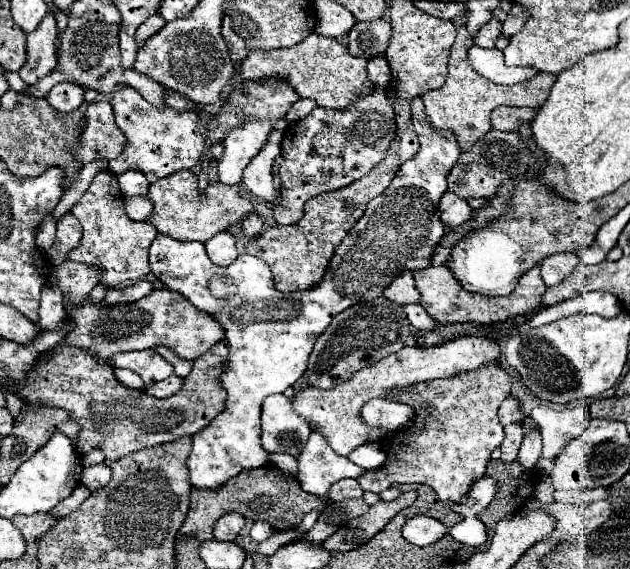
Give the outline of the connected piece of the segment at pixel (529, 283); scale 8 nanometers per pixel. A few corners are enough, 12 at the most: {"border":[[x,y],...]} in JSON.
{"border":[[448,266],[414,272],[420,306],[440,324],[506,322],[540,306],[532,266],[514,294],[472,294]]}

